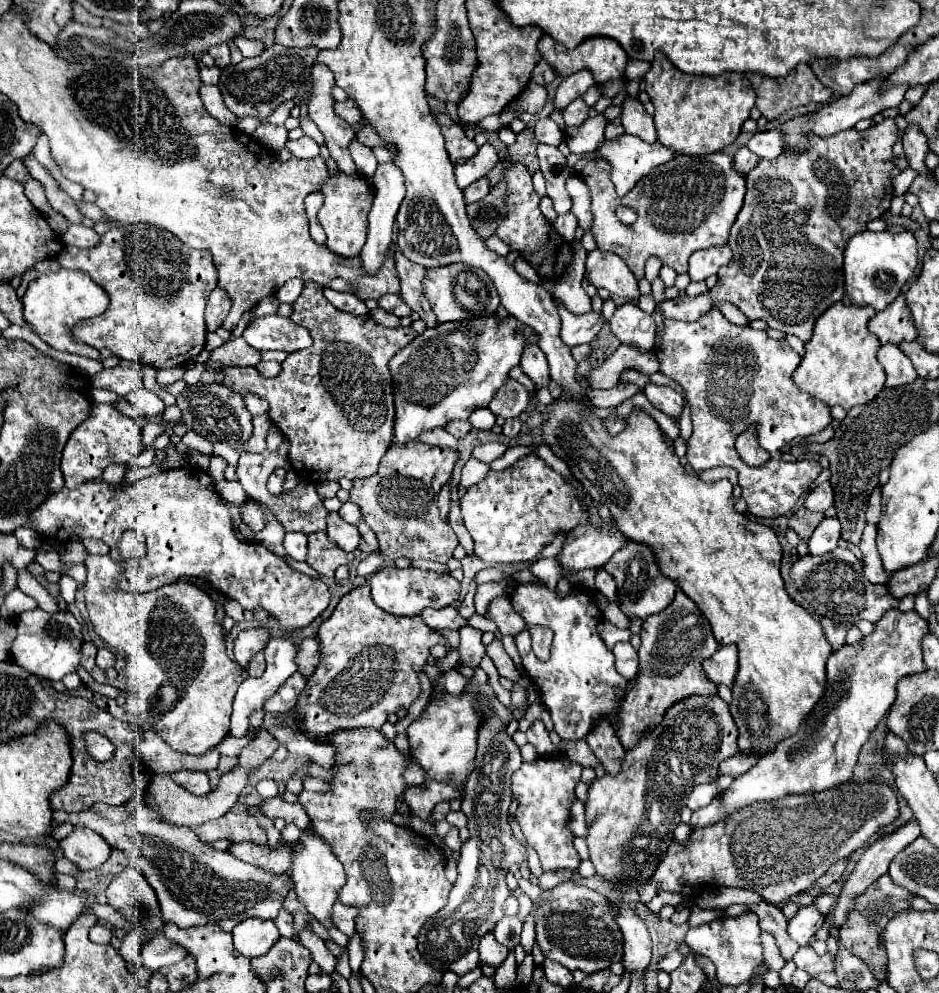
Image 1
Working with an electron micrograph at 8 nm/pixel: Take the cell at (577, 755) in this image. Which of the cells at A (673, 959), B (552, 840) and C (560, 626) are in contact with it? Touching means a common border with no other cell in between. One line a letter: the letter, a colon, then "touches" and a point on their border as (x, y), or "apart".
A: apart
B: touches (569, 758)
C: touches (572, 740)

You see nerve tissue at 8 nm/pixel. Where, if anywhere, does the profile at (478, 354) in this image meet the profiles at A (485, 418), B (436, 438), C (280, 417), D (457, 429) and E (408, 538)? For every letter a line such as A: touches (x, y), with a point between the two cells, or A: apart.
A: touches (474, 410)
B: touches (430, 430)
C: touches (392, 385)
D: touches (456, 418)
E: touches (405, 442)

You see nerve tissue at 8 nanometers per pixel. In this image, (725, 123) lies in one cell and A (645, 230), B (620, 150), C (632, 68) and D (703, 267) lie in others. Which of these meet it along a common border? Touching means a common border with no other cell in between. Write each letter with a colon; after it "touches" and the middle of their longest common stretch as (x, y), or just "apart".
A: touches (698, 154)
B: touches (666, 146)
C: touches (648, 70)
D: apart

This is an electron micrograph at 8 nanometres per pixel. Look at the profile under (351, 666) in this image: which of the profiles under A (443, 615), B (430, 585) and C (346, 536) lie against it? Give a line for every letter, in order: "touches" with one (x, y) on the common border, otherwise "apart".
A: touches (425, 622)
B: touches (385, 610)
C: apart

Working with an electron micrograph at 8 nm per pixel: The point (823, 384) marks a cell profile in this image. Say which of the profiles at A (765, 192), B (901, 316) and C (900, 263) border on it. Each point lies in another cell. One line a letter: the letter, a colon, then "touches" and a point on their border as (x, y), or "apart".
A: touches (819, 317)
B: touches (872, 332)
C: touches (864, 305)

